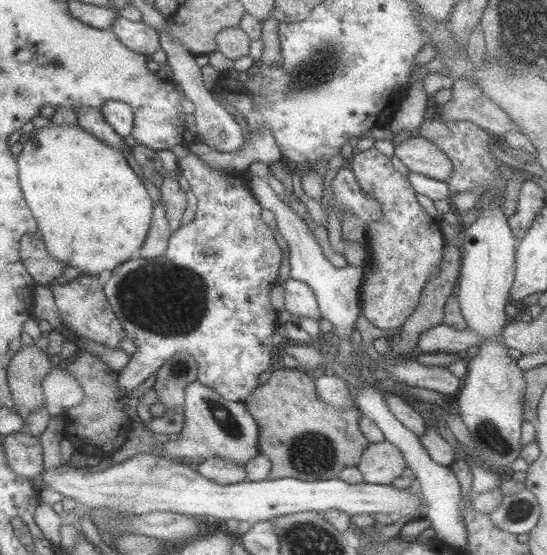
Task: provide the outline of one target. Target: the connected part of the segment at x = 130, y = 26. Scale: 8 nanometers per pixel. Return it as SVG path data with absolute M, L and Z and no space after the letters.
M119 17L111 26L111 31L119 39L119 43L138 54L151 56L161 49L156 30L144 21L131 22L127 18Z

